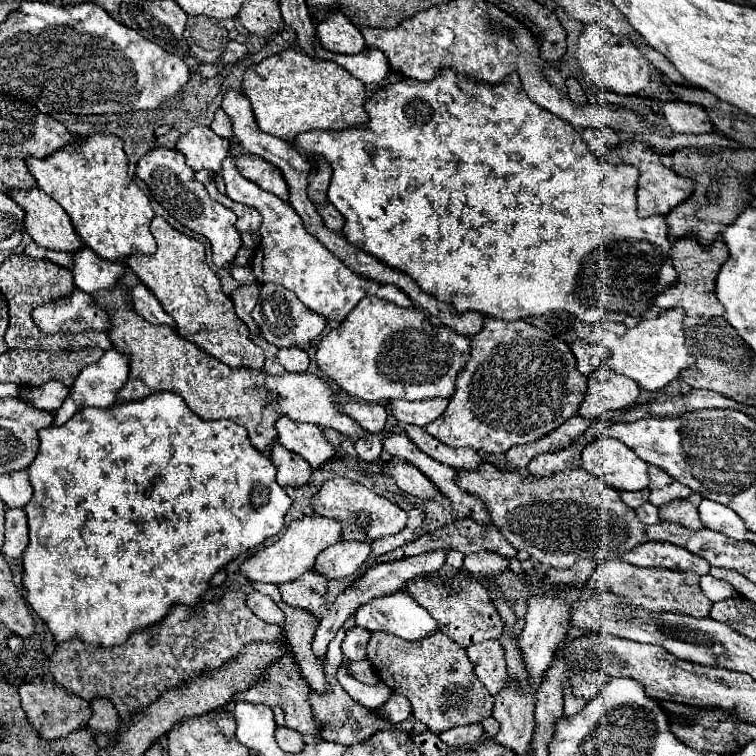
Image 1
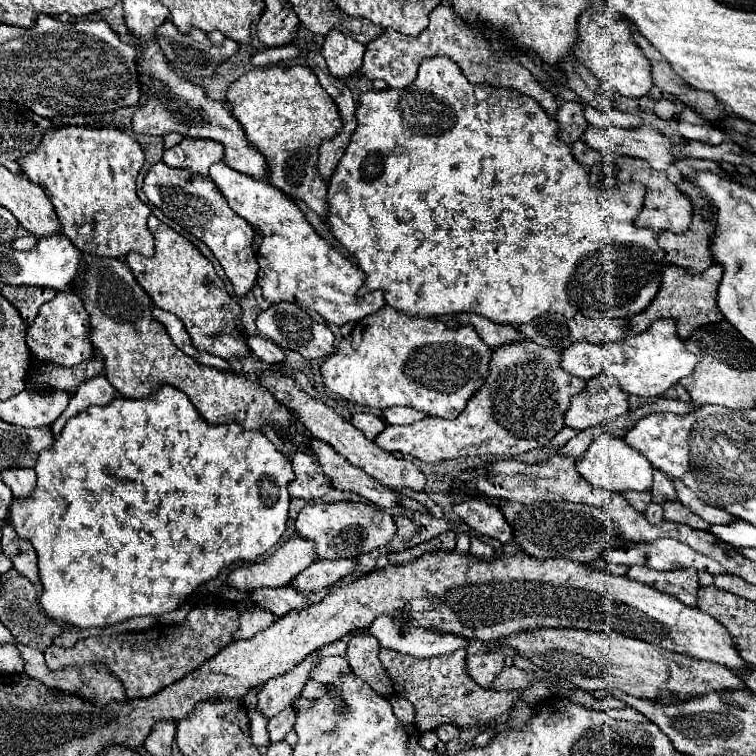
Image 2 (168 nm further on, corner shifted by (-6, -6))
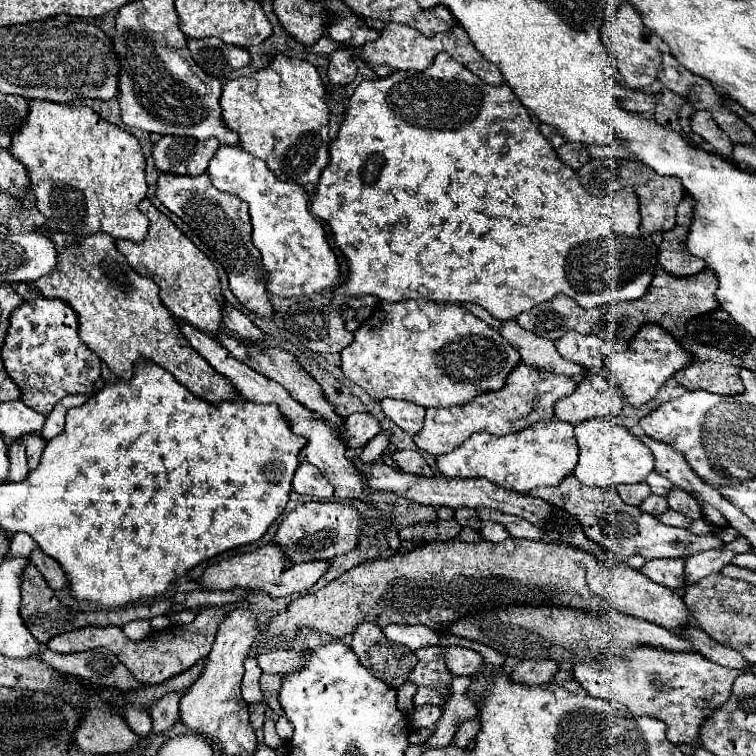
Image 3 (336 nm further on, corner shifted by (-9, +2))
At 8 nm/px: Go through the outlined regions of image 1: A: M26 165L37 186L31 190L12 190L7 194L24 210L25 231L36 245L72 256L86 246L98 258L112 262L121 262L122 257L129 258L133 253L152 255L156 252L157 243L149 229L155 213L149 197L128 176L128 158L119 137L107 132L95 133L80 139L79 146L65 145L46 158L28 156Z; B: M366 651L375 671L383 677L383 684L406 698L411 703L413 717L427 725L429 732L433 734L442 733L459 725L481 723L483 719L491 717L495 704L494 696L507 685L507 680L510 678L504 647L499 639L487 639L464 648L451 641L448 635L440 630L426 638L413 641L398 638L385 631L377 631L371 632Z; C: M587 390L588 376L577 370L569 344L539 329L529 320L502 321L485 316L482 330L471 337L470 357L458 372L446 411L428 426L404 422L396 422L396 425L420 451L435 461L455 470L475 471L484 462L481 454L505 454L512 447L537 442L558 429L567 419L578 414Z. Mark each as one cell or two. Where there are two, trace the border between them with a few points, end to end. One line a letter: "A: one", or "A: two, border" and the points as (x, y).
A: two, border (37, 187), (41, 188), (65, 212), (84, 246)
B: two, border (466, 648), (465, 651), (475, 676), (493, 696)
C: two, border (422, 427), (435, 438), (452, 447), (469, 447), (479, 455)

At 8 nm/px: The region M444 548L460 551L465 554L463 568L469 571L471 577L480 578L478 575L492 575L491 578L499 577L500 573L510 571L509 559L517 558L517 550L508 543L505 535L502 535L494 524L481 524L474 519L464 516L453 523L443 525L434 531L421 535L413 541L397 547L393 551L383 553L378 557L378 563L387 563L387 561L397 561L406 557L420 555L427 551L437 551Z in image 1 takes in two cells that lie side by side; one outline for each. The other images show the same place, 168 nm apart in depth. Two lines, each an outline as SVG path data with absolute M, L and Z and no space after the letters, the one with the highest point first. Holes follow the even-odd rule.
M464 516L462 519L458 519L453 523L443 525L434 531L421 535L420 537L415 538L413 541L405 543L401 547L397 547L393 551L383 553L378 557L378 563L387 563L387 561L397 561L399 559L405 559L406 557L413 557L415 555L420 555L421 553L427 551L437 551L444 548L450 548L450 550L460 551L464 554L474 553L483 550L494 551L506 559L517 558L517 550L508 543L505 539L505 535L502 535L498 530L498 527L495 527L494 524L481 524L475 522L474 519Z
M483 550L465 554L463 568L469 571L471 577L492 575L491 578L495 579L500 573L510 571L510 561L494 551Z

